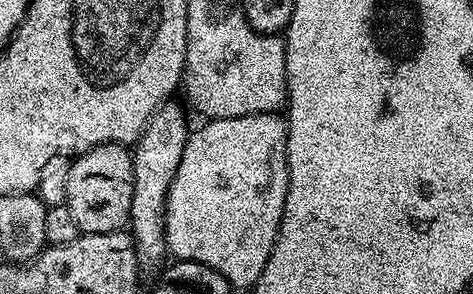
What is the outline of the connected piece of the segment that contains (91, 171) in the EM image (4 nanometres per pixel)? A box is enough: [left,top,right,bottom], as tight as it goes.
[64,143,134,235]

